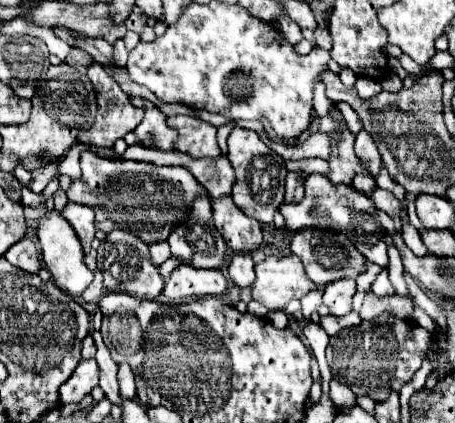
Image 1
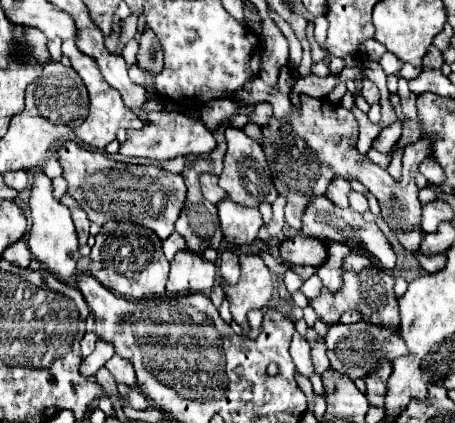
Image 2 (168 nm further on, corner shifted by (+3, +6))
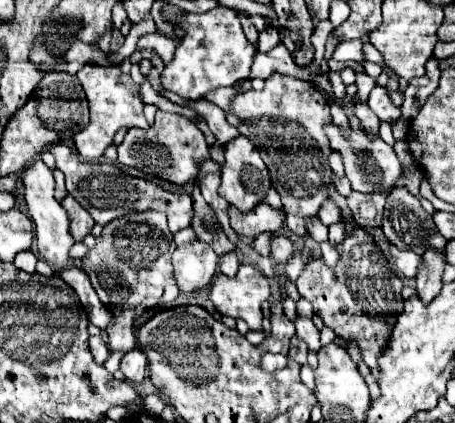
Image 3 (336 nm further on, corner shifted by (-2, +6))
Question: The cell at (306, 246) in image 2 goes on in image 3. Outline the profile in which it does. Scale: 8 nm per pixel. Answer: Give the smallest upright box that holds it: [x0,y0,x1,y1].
[271,235,293,263]

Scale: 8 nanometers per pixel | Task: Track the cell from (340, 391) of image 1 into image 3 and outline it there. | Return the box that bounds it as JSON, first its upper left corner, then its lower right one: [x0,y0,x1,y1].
[295,317,321,351]

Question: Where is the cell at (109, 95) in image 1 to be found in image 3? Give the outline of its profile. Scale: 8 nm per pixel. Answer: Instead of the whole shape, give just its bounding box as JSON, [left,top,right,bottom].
[73,65,149,161]

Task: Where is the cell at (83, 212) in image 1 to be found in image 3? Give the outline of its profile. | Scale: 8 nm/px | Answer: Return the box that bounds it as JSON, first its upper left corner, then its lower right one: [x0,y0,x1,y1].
[61,195,95,241]

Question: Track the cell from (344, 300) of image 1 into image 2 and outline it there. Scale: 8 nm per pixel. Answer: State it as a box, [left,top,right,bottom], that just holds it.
[318,241,352,293]

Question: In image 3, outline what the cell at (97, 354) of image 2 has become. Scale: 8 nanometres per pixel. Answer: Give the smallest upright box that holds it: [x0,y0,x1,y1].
[81,209,179,351]

